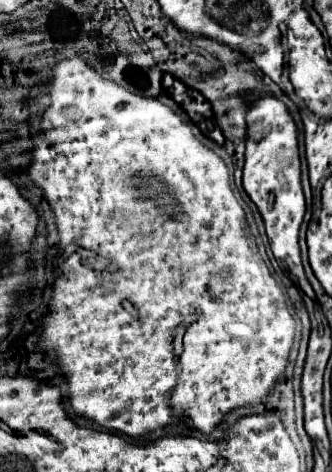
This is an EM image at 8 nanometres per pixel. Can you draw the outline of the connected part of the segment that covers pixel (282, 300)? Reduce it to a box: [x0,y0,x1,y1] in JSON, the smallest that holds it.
[28,57,296,437]

